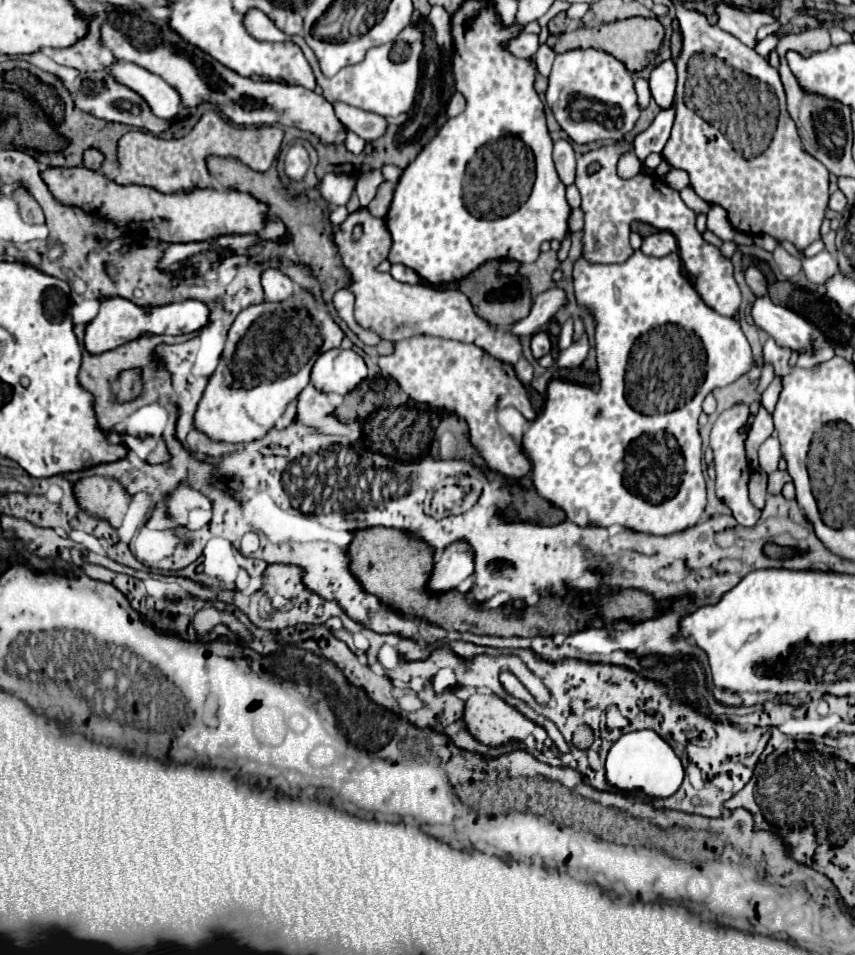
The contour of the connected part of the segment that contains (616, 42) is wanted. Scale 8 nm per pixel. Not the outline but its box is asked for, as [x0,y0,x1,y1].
[546,18,664,72]

